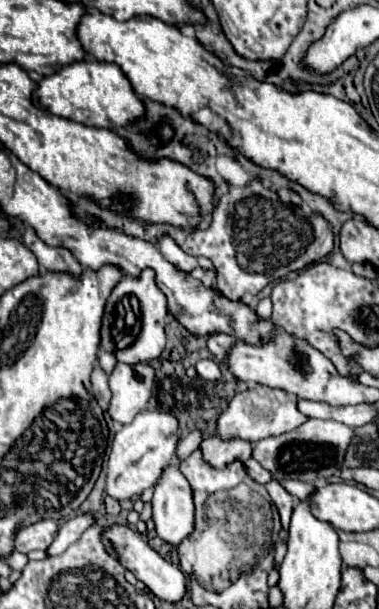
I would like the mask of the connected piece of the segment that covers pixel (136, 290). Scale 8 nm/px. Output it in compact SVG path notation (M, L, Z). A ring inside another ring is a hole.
M144 269L140 277L124 275L118 285L112 289L104 317L100 327L100 347L108 353L114 353L118 363L138 365L138 363L152 363L160 357L166 345L166 297L154 283L152 269Z

